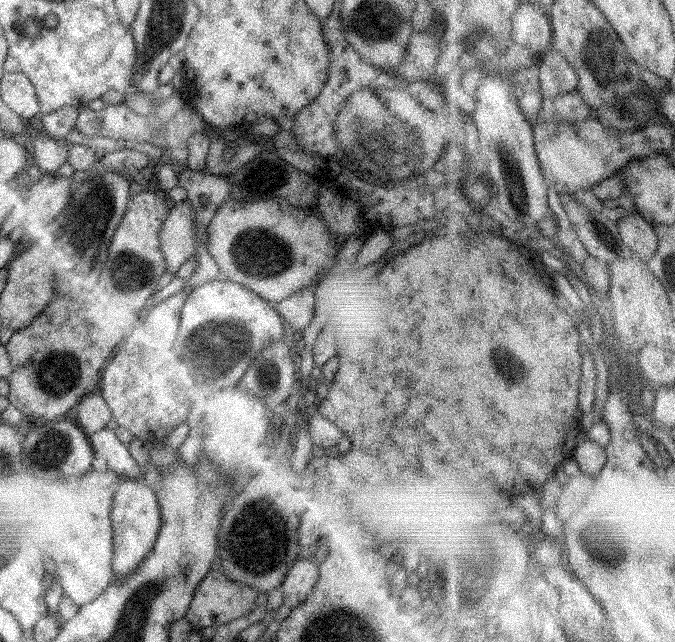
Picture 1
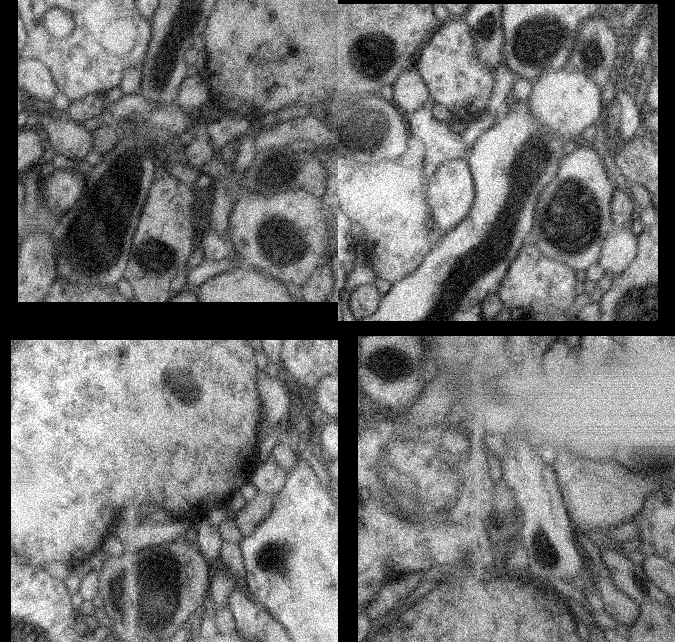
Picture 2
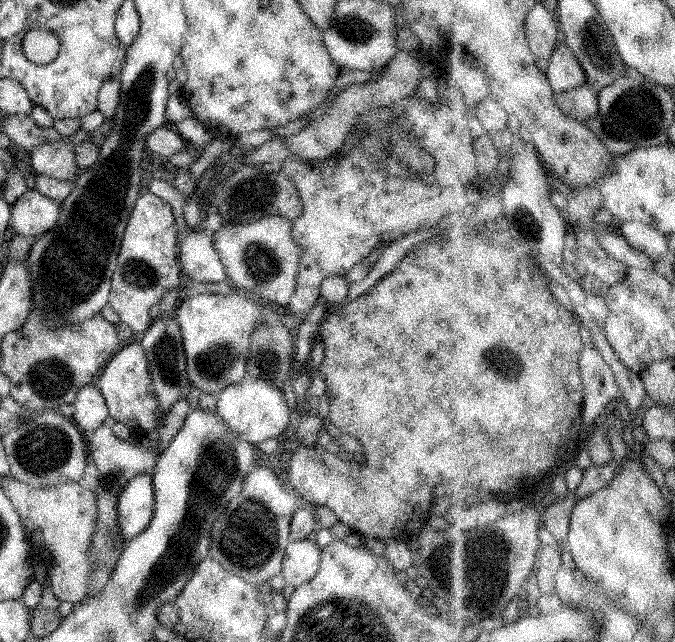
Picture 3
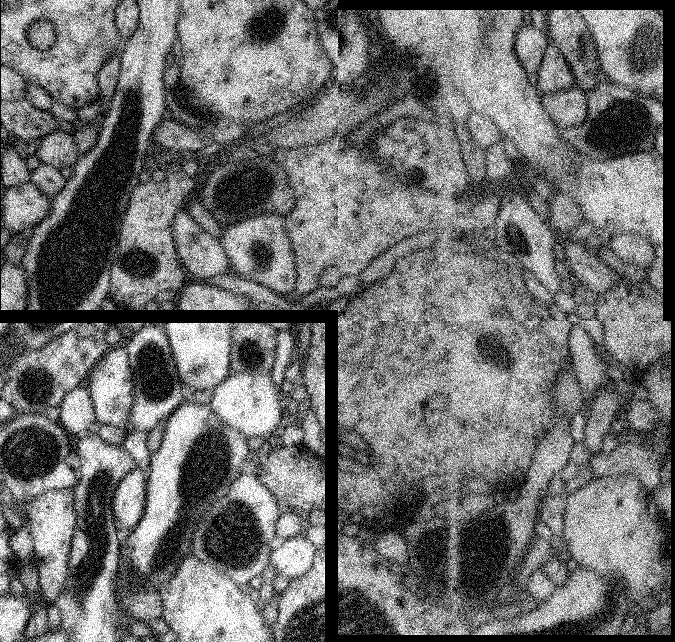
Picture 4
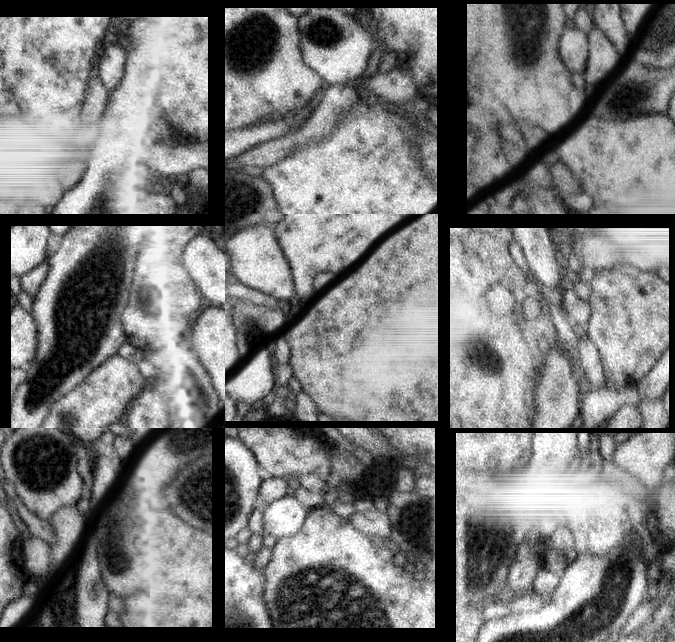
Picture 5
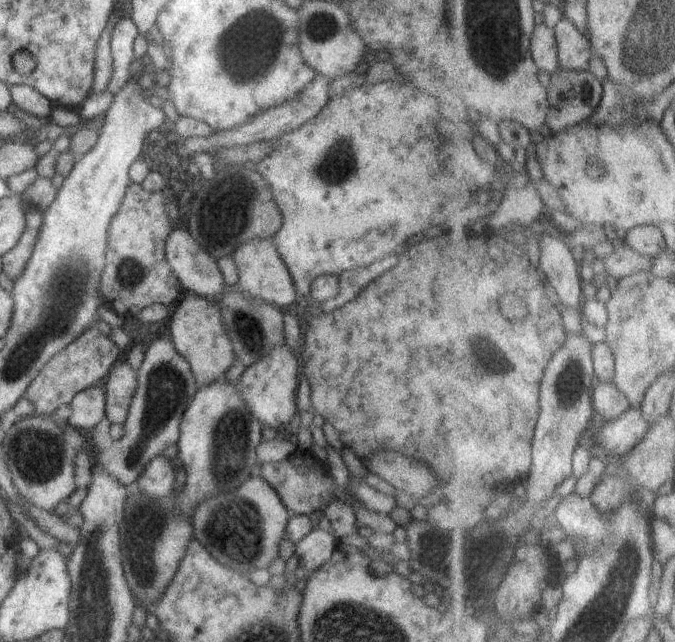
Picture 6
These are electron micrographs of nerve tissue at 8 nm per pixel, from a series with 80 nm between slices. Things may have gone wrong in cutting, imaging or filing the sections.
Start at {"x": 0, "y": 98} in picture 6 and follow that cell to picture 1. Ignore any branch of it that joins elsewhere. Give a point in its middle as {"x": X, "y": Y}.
{"x": 15, "y": 91}

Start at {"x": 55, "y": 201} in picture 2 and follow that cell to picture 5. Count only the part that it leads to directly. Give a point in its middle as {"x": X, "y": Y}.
{"x": 25, "y": 245}

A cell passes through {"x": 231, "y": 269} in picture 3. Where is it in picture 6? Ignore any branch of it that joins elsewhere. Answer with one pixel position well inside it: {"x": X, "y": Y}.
{"x": 260, "y": 273}

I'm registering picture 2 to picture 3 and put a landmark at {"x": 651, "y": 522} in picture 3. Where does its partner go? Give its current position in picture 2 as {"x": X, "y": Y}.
{"x": 324, "y": 540}

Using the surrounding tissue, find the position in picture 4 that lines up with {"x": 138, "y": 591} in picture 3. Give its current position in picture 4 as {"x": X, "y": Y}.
{"x": 125, "y": 592}

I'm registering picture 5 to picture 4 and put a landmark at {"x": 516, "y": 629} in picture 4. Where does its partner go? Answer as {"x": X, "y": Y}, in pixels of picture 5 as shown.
{"x": 521, "y": 625}

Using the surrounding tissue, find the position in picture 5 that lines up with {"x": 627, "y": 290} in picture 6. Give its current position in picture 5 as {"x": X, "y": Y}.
{"x": 609, "y": 281}

